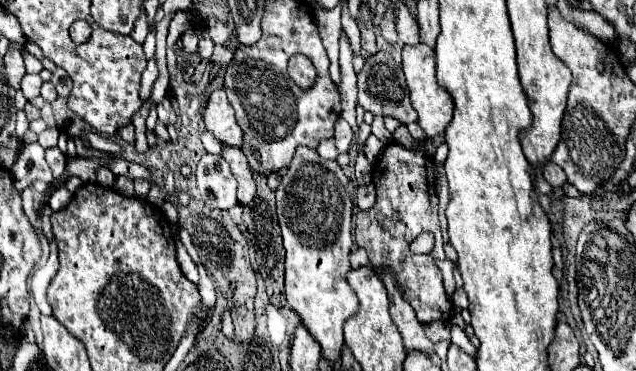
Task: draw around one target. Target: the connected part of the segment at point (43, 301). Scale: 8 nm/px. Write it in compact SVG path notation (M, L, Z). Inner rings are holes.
M51 240L51 254L49 254L47 264L41 266L41 268L37 268L33 272L33 278L31 278L31 292L33 292L33 298L35 298L41 314L51 314L51 306L47 302L47 288L49 288L51 278L57 272L57 266L59 266L57 246L55 246L55 240Z

